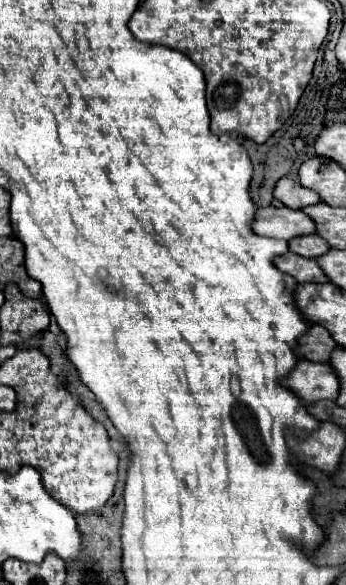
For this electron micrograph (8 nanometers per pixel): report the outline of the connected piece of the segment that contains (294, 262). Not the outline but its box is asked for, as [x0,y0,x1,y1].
[273,251,329,283]

